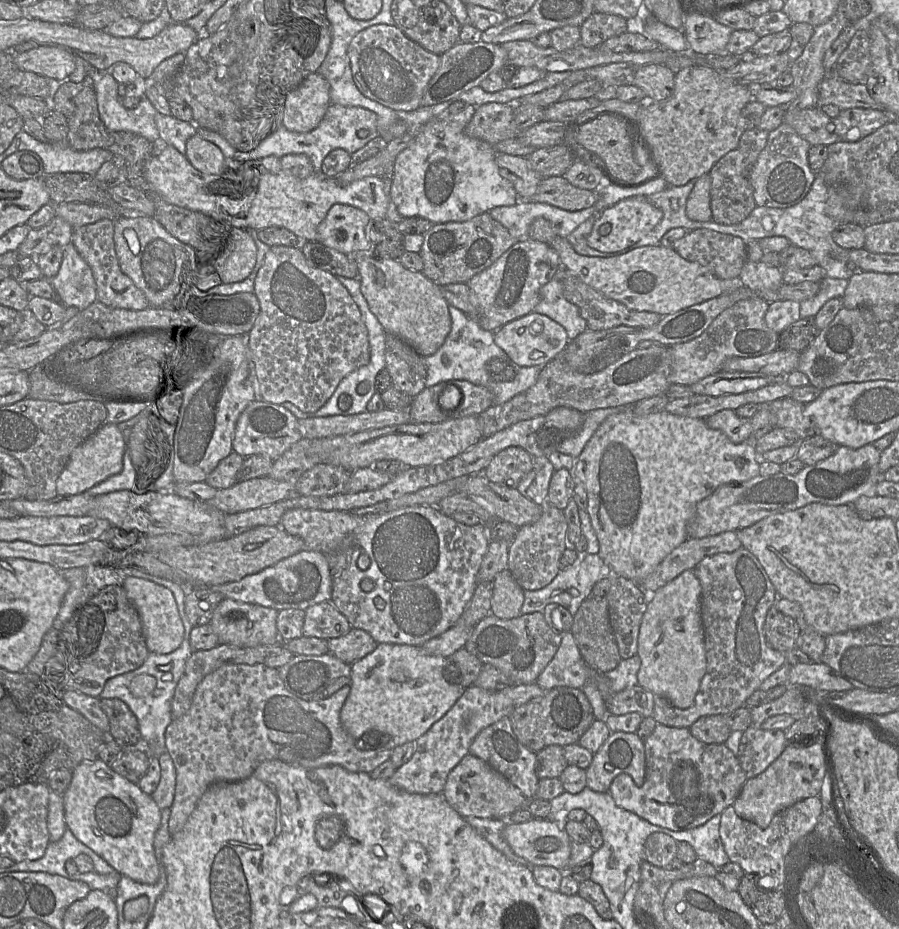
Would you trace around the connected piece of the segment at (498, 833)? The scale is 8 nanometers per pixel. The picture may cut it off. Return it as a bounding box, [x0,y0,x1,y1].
[465,817,529,866]

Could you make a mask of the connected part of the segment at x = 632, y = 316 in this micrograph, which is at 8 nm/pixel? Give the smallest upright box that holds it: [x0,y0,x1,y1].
[554,267,662,331]

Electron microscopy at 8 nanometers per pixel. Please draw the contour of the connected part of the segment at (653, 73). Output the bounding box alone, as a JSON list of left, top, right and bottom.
[634,64,675,101]

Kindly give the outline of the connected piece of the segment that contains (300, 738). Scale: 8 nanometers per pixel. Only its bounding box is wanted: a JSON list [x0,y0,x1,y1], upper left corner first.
[165,663,390,837]

